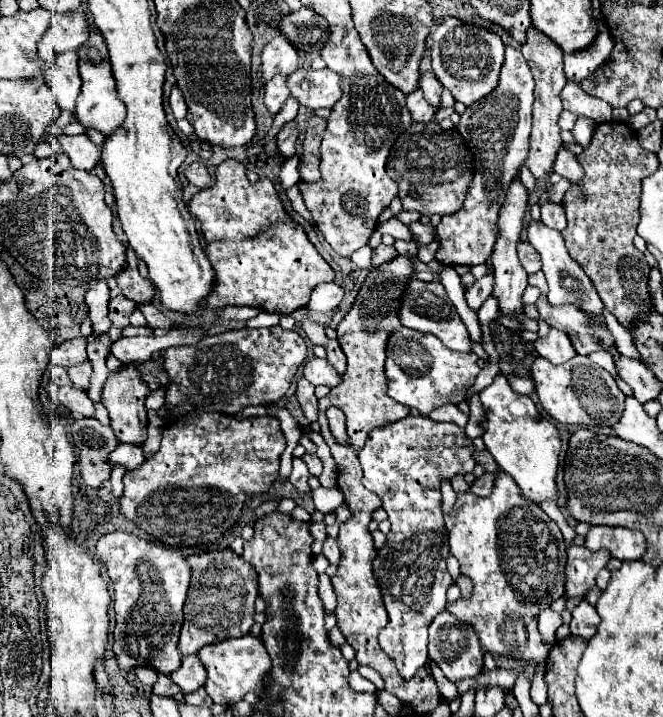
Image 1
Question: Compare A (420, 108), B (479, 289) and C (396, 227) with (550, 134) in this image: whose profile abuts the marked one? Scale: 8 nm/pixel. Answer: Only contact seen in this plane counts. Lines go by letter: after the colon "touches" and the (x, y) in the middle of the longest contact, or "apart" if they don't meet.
A: apart
B: apart
C: apart

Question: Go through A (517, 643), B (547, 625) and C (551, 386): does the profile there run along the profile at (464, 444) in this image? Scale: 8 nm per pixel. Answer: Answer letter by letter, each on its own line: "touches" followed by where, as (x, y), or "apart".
A: touches (447, 534)
B: apart
C: apart

